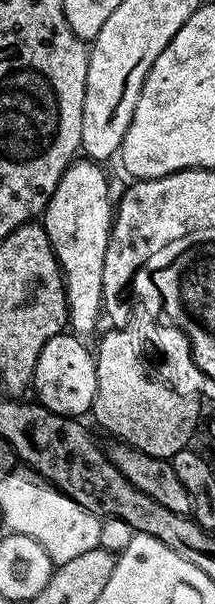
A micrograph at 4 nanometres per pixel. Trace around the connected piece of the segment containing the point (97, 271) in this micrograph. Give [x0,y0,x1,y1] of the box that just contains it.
[42,157,114,337]

